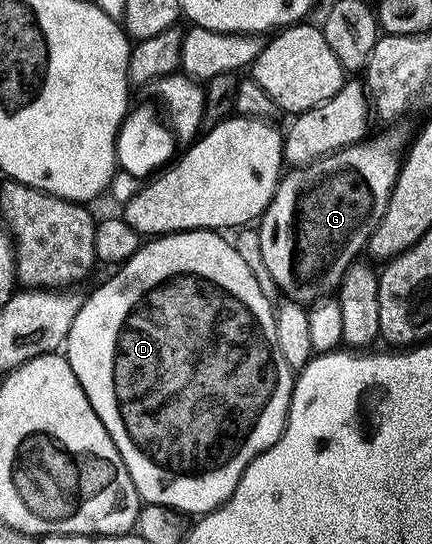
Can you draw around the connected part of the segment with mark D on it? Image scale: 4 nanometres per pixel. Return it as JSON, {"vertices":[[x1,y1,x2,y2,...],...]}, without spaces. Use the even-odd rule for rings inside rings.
{"vertices":[[180,230,151,237,128,261,115,269,118,271,103,286,98,286,85,295,85,302,64,345,64,357,76,380,80,380,96,416,100,416,104,428,108,428,108,436,112,436,112,444,116,444,128,468,128,476,132,476,132,484,138,490,139,499,143,503,164,504,187,516,209,514,211,510,225,504,244,476,248,464,252,464,256,456,263,454,282,437,296,377,288,360,280,356,280,348,276,345,275,307,272,302,270,306,253,268,246,263,245,256,232,243,225,242,222,238,225,237,213,230]]}

